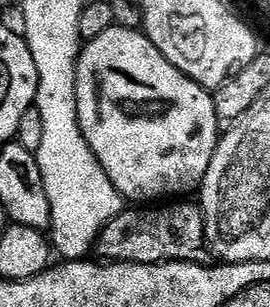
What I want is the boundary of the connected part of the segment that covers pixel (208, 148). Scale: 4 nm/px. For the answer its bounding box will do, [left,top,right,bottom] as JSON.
[75,24,221,203]

